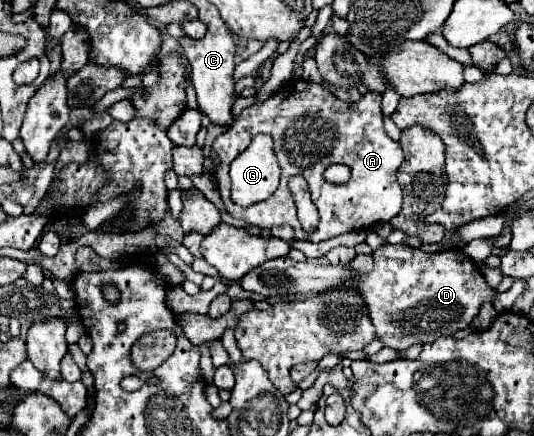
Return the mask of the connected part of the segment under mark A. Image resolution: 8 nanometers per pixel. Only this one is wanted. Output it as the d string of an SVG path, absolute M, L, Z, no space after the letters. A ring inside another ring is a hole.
M294 80L294 90L280 88L268 100L256 102L254 106L242 110L234 126L228 132L220 134L212 144L212 150L218 156L216 182L226 212L232 218L246 220L248 224L254 224L258 228L288 224L294 228L294 238L310 242L324 242L346 232L366 230L378 222L390 222L402 206L402 188L396 180L396 170L404 162L404 152L402 146L384 132L380 102L382 96L378 92L366 92L360 102L348 104L338 100L328 88L320 84ZM256 134L272 136L282 176L276 194L272 194L264 202L258 202L256 206L242 208L236 206L230 198L228 166ZM334 162L350 166L352 176L346 184L332 186L322 180L322 168L328 168ZM296 174L306 176L312 190L312 202L318 206L320 212L318 226L312 232L302 230L296 218L296 206L292 204L292 194L288 190L288 180Z

